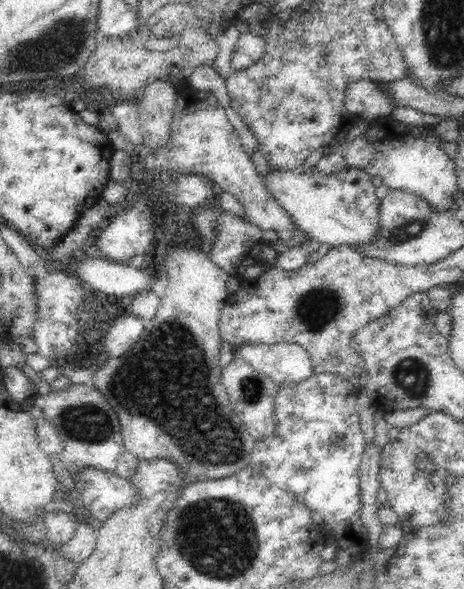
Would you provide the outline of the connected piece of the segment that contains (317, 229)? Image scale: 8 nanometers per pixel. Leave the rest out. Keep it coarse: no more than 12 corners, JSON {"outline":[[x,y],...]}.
{"outline":[[270,169],[266,189],[329,247],[379,237],[372,175]]}

